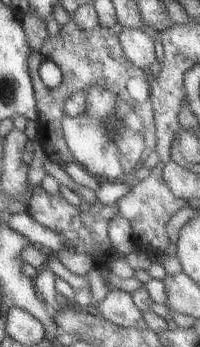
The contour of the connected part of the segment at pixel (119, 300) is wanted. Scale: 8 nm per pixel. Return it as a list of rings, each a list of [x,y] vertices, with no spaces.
[[[120,289],[109,290],[93,302],[91,309],[109,323],[138,330],[147,328],[141,311],[132,303],[130,293]]]

